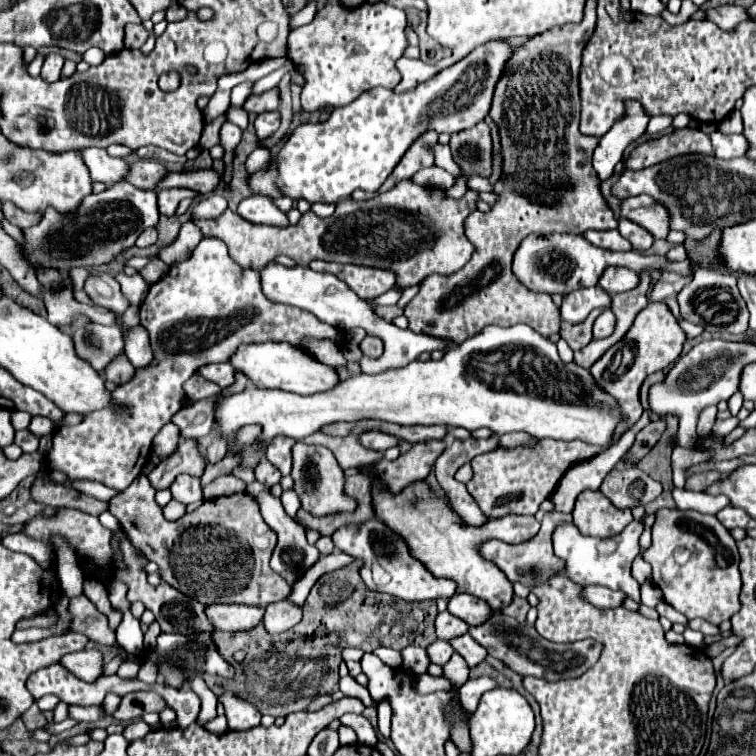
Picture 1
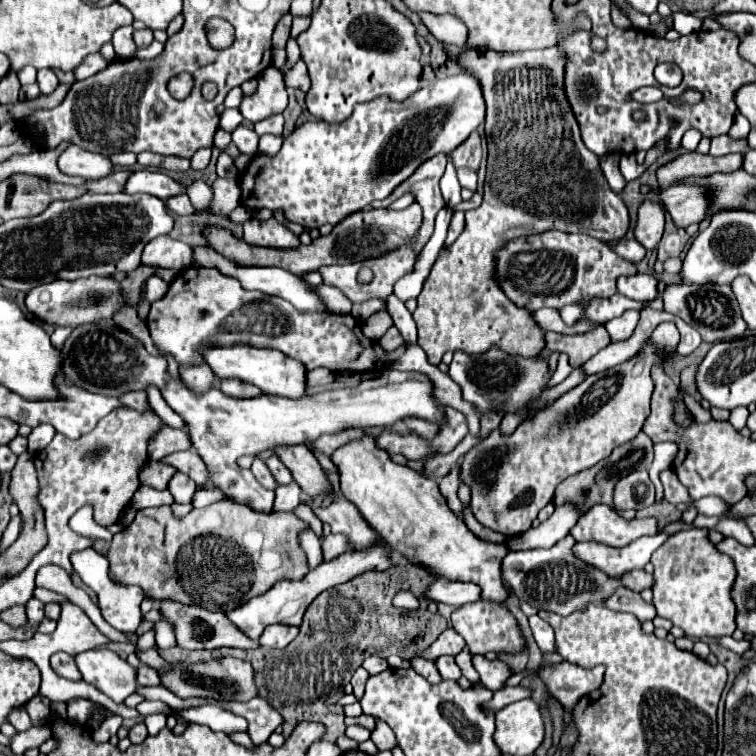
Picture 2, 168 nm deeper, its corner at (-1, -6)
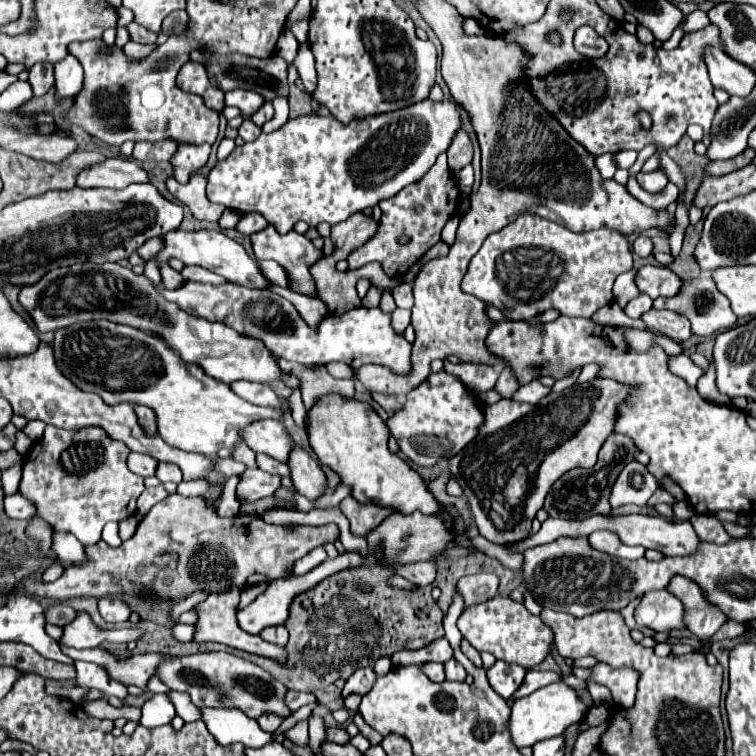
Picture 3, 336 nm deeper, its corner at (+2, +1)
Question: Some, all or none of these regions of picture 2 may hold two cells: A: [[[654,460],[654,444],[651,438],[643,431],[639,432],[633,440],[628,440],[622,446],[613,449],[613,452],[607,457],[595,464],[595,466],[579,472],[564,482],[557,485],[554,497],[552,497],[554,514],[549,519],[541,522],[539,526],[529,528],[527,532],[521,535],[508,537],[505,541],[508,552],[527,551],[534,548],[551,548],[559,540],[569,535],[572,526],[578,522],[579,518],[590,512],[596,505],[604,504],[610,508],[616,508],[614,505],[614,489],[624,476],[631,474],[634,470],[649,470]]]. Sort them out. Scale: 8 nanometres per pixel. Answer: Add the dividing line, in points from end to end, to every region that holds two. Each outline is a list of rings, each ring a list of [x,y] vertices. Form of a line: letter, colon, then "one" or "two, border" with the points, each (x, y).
A: two, border (556, 508), (558, 506), (571, 505), (580, 516)

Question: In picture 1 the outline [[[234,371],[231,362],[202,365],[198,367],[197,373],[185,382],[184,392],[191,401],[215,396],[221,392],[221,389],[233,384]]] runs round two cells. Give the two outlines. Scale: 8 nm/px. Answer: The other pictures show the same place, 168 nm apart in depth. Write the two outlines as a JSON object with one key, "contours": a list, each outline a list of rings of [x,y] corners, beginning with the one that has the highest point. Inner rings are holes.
{"contours":[[[[231,362],[211,363],[198,367],[197,373],[202,375],[202,379],[209,380],[217,384],[220,389],[230,387],[235,379],[235,368]]],[[[195,373],[184,384],[184,392],[189,400],[201,400],[210,396],[215,396],[221,392],[220,387],[214,382],[202,379],[202,375]]]]}

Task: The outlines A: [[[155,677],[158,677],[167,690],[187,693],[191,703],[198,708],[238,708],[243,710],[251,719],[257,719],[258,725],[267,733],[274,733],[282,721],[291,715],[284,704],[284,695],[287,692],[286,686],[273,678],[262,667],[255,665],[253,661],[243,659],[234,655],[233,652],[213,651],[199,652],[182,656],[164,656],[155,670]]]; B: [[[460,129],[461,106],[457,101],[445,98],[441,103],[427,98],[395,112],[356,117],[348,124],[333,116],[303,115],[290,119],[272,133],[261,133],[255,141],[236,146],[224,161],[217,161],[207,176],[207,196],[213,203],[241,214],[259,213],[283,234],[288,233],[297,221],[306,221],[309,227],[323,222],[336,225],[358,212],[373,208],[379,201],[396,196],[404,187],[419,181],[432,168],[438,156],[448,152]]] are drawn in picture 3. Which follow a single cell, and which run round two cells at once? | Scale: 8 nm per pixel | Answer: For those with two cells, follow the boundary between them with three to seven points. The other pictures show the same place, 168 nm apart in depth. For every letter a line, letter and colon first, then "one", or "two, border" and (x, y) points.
A: two, border (285, 717), (276, 712), (265, 710), (256, 718)
B: one

